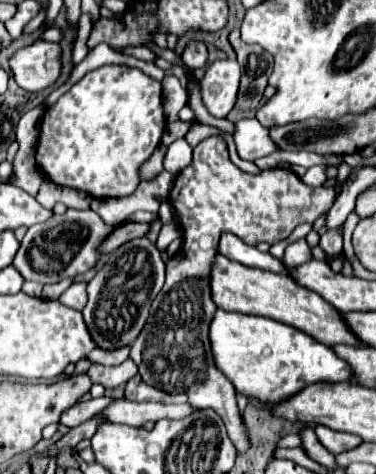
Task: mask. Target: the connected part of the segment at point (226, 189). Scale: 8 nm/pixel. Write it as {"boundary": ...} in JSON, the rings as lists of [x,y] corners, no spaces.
{"boundary":[[[221,137],[201,141],[193,151],[193,161],[177,173],[169,203],[177,211],[175,223],[183,235],[181,249],[167,261],[167,279],[151,305],[149,319],[131,345],[131,359],[139,367],[139,375],[151,387],[159,387],[171,395],[185,393],[189,405],[195,409],[213,407],[225,421],[231,443],[239,453],[247,451],[247,427],[237,407],[235,387],[215,367],[209,325],[215,317],[217,305],[211,297],[211,267],[217,245],[223,233],[233,233],[249,245],[269,241],[269,245],[287,239],[301,223],[313,223],[331,207],[337,187],[345,183],[351,165],[341,163],[337,183],[329,187],[309,187],[291,169],[273,167],[257,175],[241,171],[229,159],[227,145]]]}

